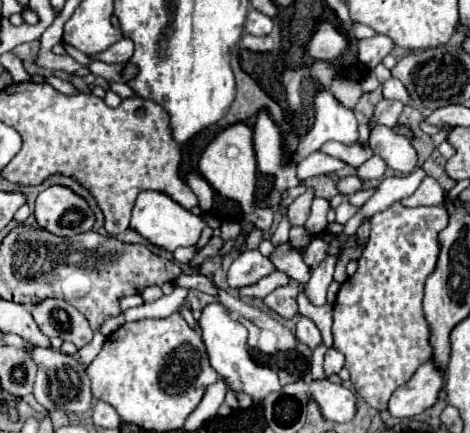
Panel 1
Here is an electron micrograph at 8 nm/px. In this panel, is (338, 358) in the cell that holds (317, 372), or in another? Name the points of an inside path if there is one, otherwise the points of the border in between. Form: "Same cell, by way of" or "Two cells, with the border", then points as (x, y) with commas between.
Two cells, with the border (328, 349), (327, 353), (325, 354), (324, 363), (325, 374), (327, 374), (328, 377)

